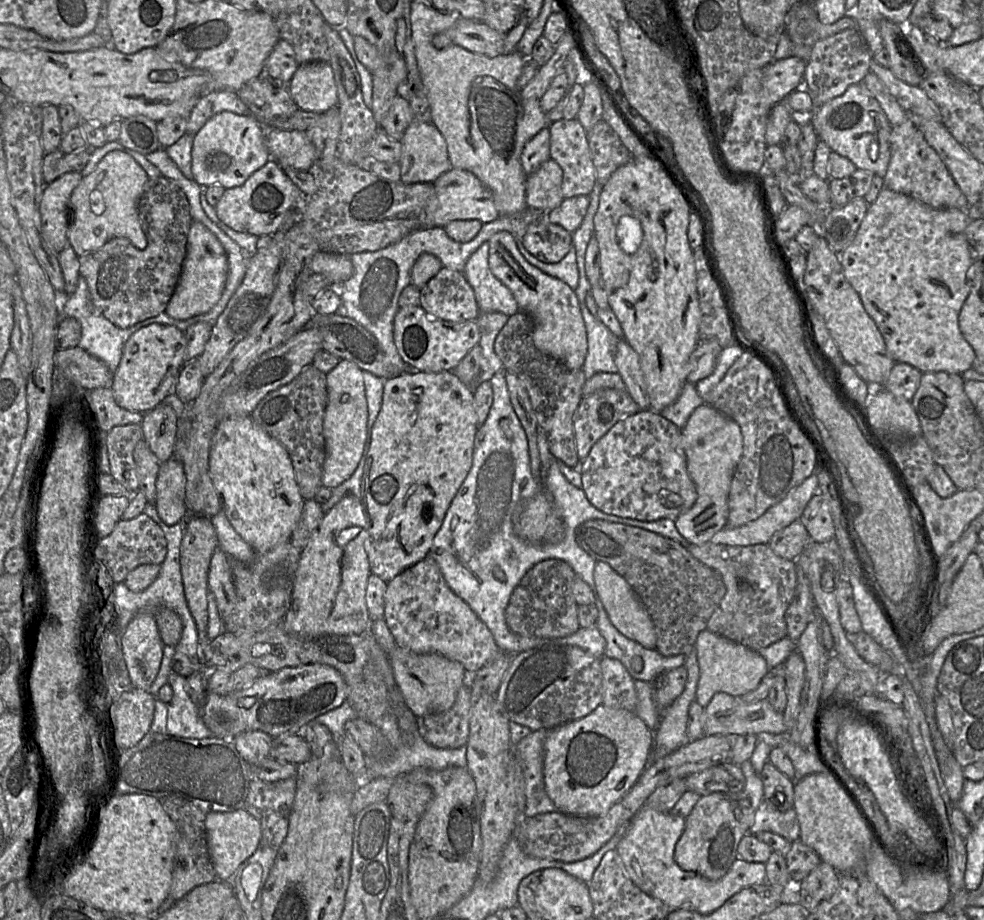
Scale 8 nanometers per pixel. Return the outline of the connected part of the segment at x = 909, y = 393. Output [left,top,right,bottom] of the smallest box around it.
[883,362,923,401]

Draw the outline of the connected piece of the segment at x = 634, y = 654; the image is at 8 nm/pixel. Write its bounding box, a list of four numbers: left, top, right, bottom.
[595,596,686,682]

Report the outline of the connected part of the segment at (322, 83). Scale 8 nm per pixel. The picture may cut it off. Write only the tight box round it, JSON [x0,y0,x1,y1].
[287,61,337,113]

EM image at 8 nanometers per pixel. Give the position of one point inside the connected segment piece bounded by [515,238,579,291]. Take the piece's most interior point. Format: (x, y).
(566, 270)

